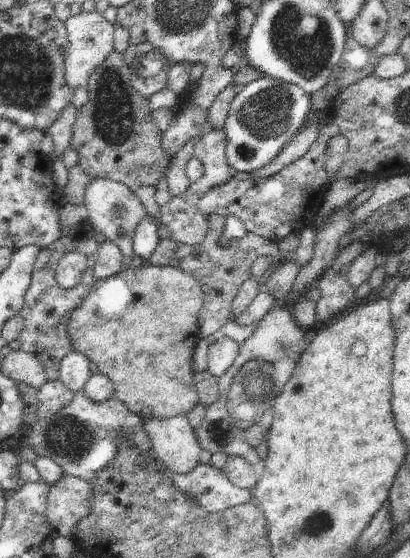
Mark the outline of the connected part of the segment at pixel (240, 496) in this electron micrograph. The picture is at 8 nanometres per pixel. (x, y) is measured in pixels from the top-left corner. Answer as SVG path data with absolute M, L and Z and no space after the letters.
M198 463L192 473L178 475L167 468L162 473L172 479L174 489L196 497L206 511L218 512L251 501L251 491L233 485L226 473L209 463Z

